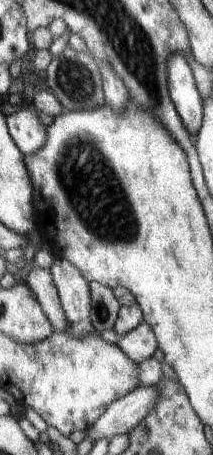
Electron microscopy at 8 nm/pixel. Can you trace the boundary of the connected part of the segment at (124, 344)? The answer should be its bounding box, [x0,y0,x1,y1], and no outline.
[116,321,158,364]

